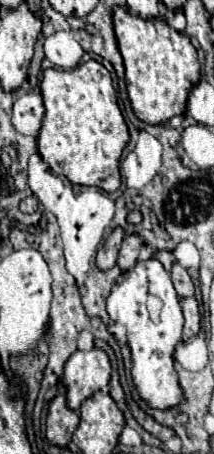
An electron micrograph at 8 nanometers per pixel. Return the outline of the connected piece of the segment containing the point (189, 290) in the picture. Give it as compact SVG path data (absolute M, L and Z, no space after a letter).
M179 263L173 265L173 269L171 269L171 279L173 279L173 285L175 285L179 297L193 297L193 295L195 295L193 281L191 281L189 273L187 273Z

